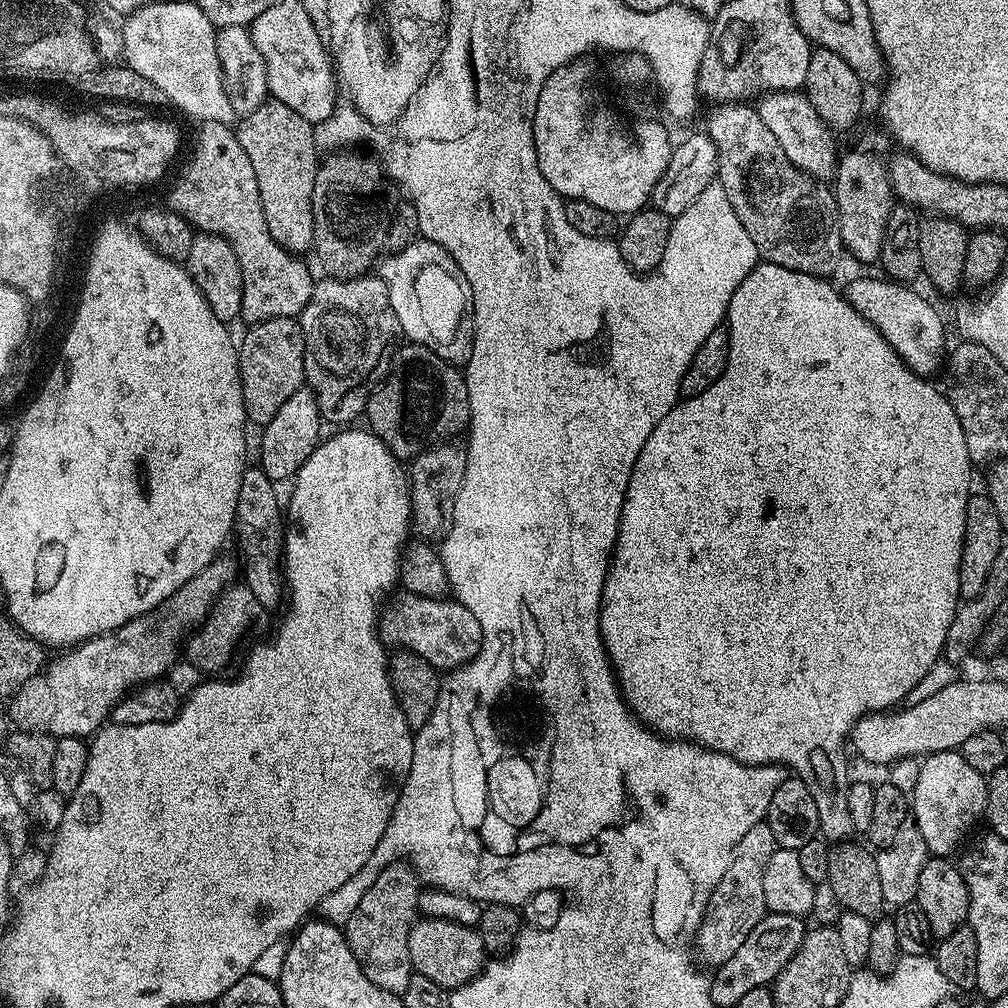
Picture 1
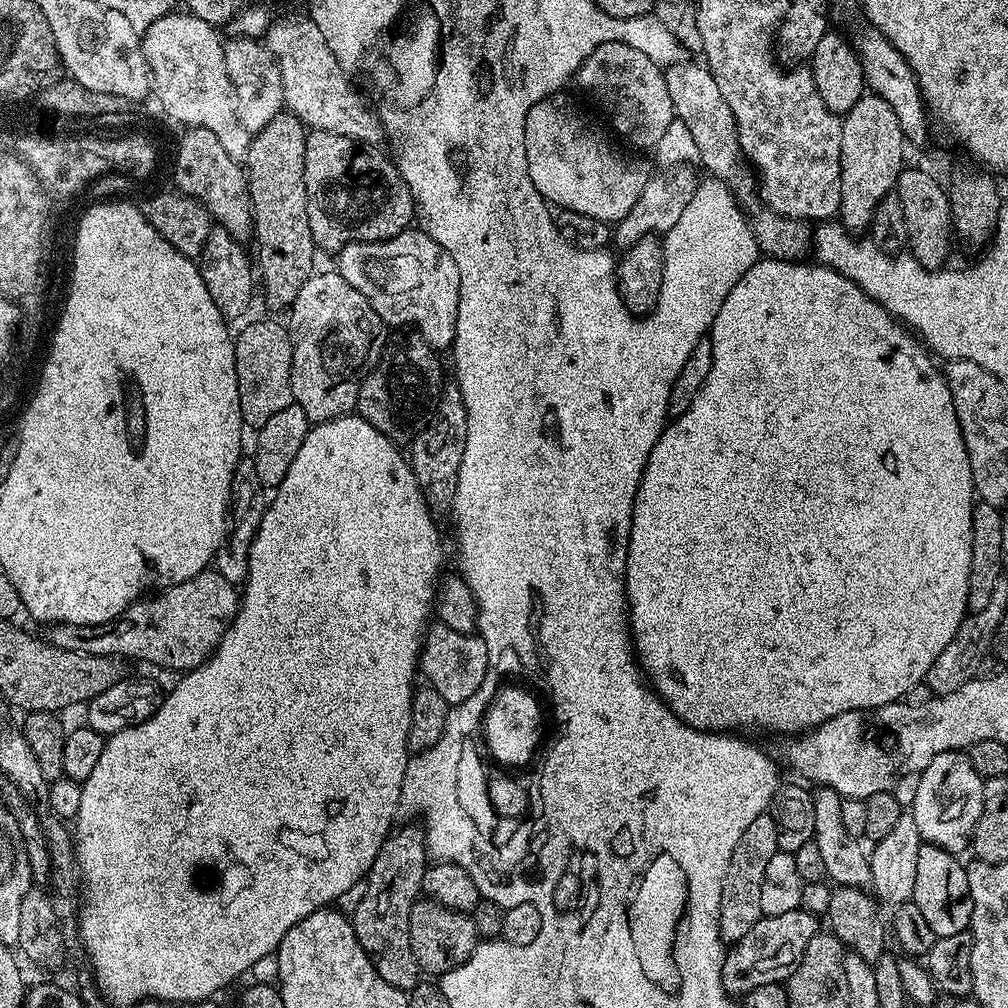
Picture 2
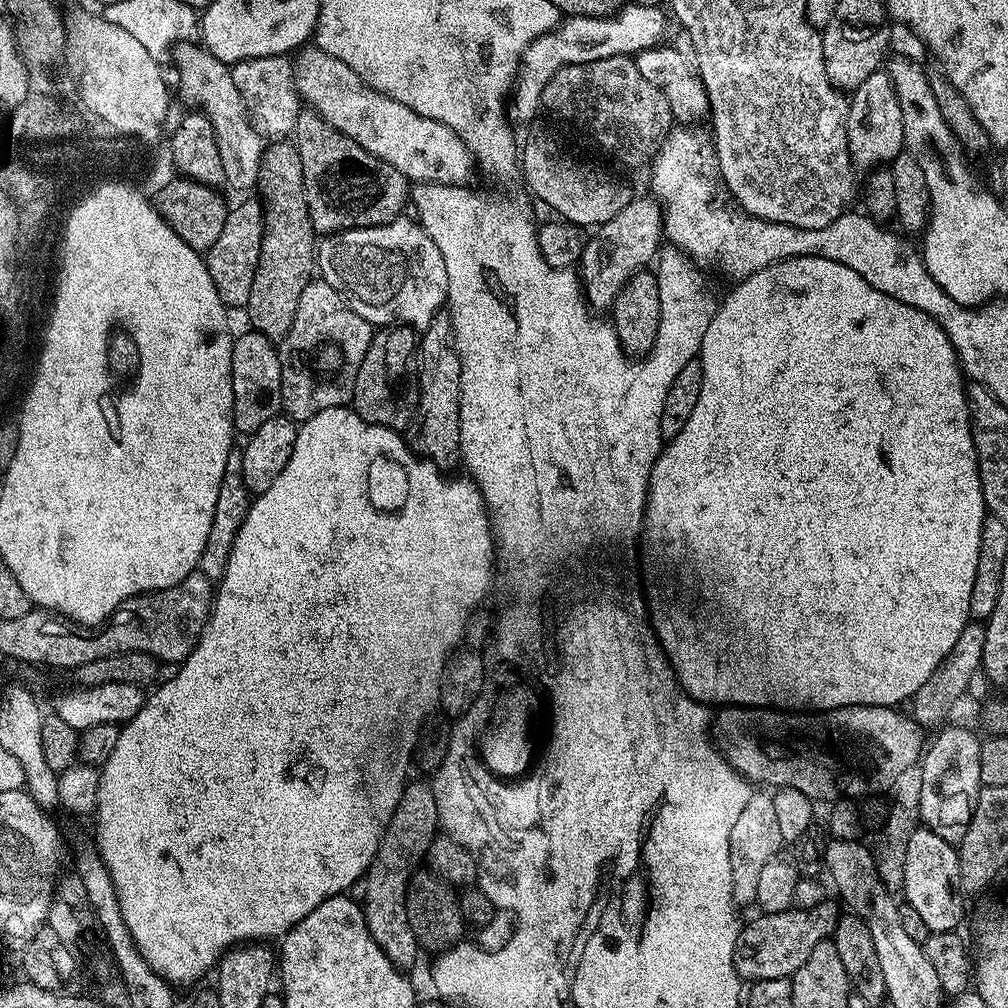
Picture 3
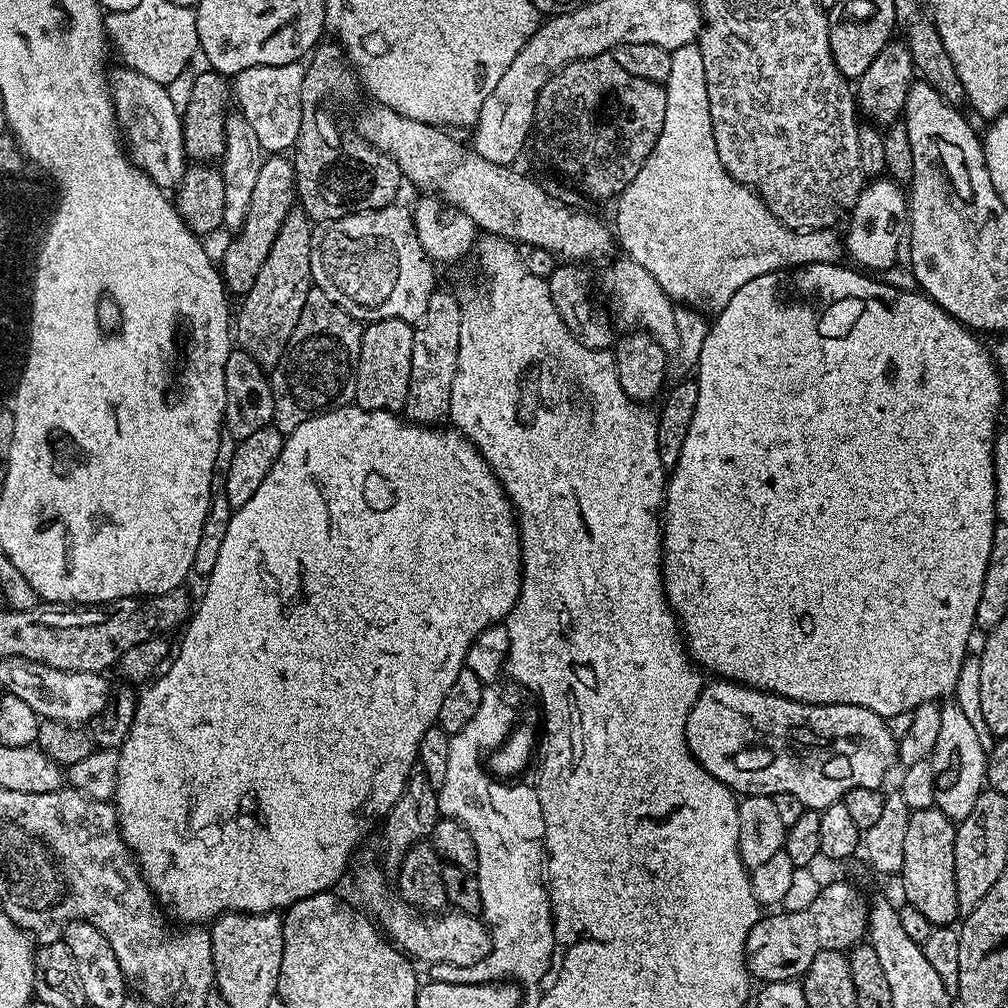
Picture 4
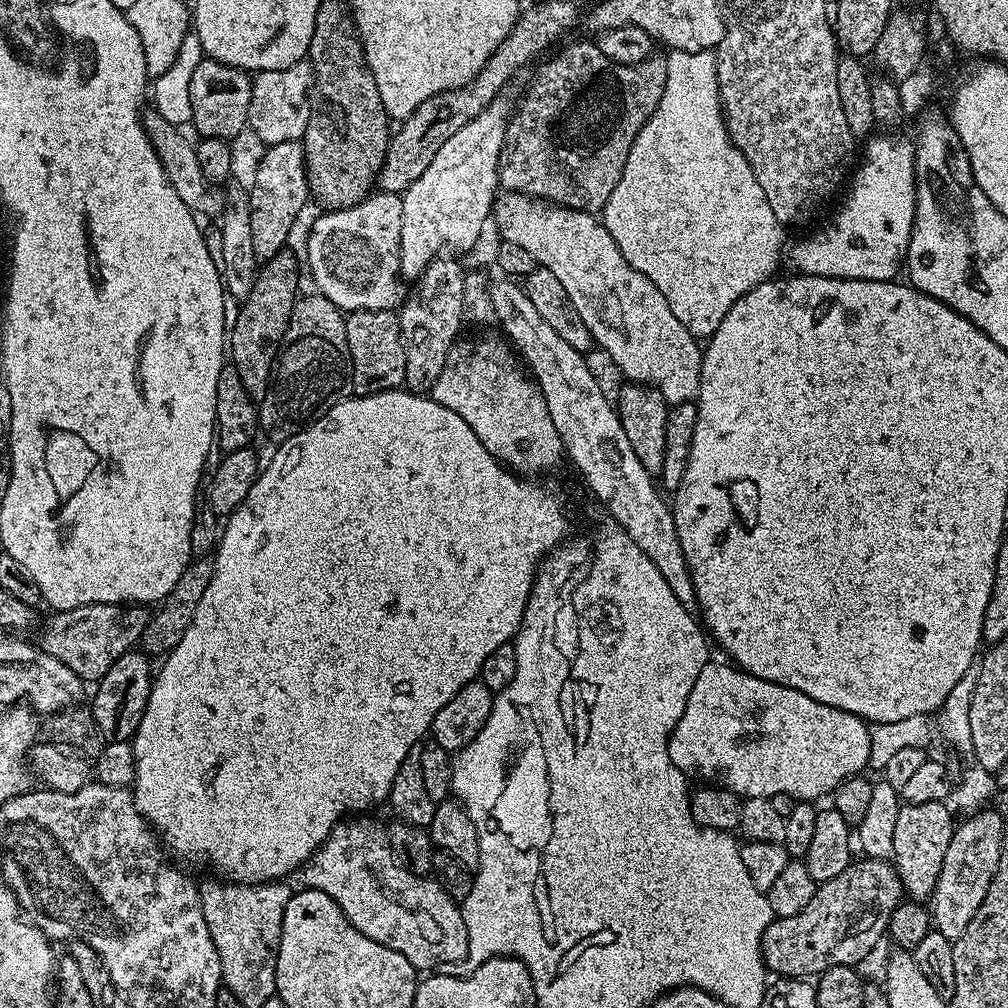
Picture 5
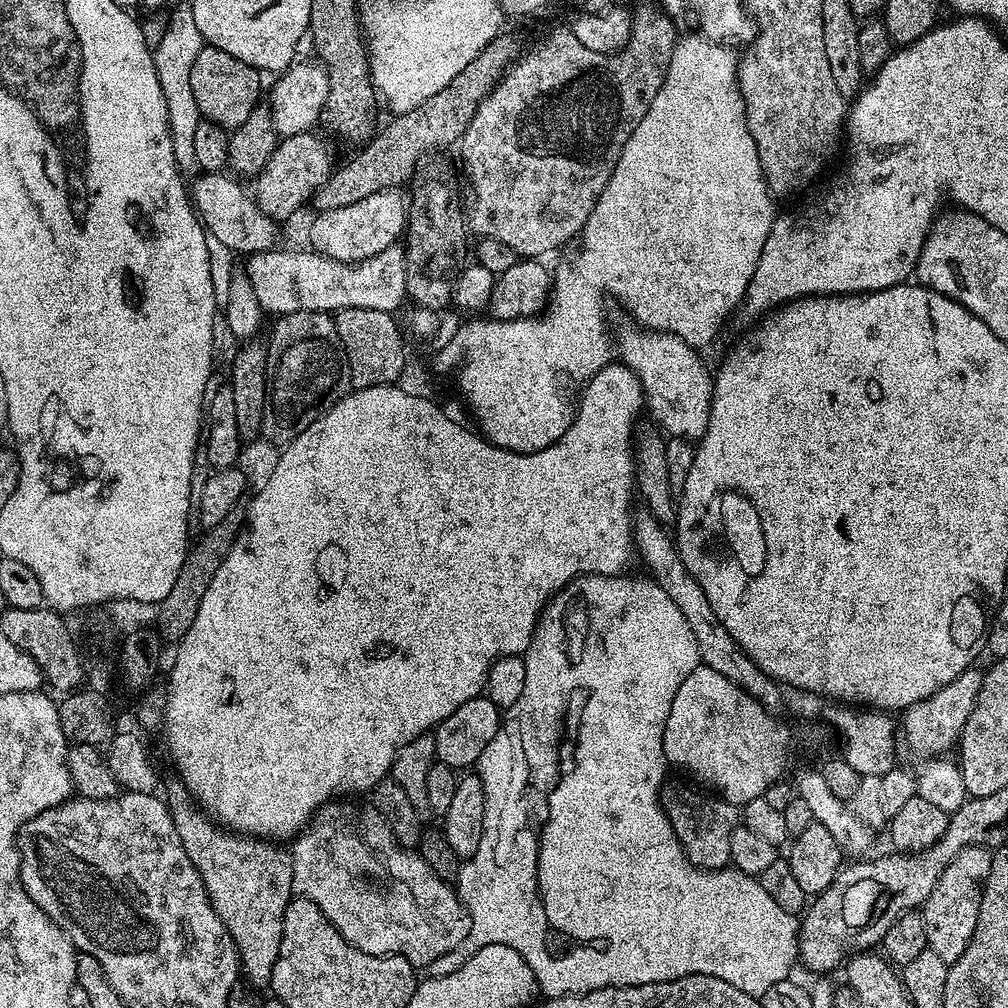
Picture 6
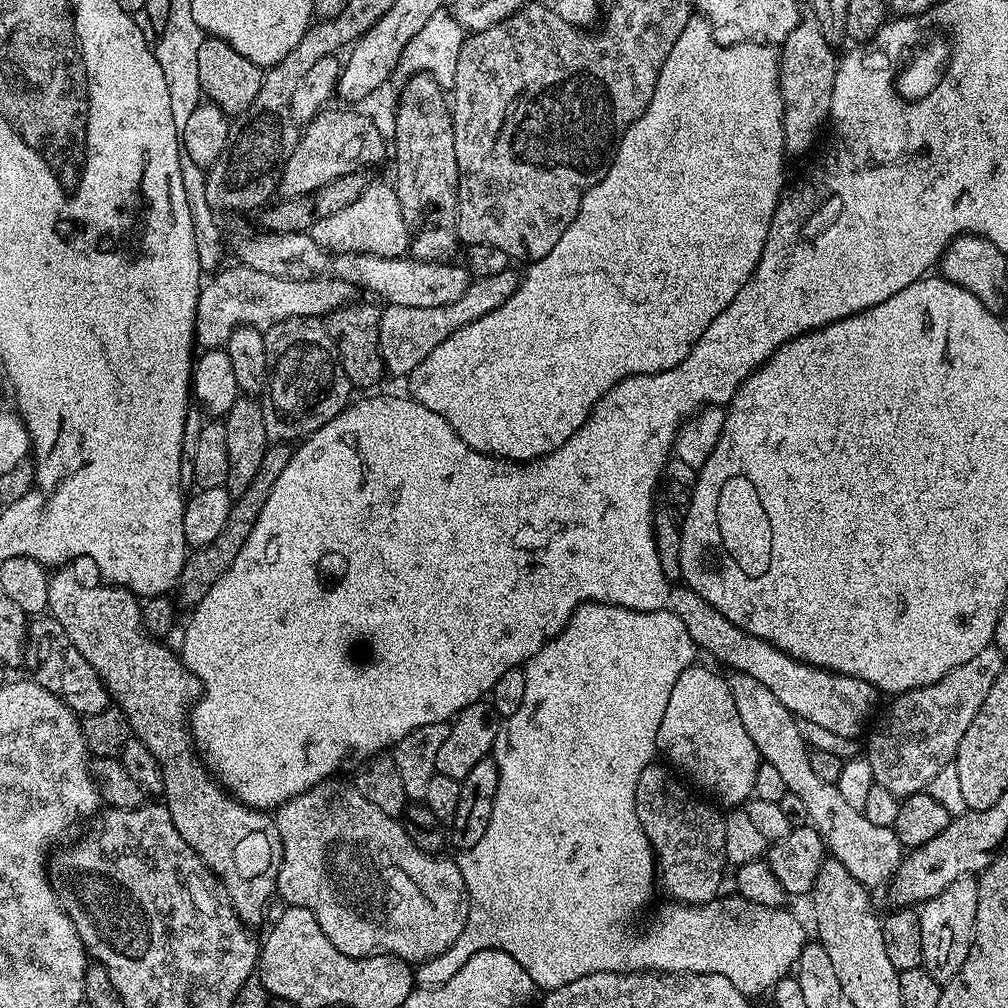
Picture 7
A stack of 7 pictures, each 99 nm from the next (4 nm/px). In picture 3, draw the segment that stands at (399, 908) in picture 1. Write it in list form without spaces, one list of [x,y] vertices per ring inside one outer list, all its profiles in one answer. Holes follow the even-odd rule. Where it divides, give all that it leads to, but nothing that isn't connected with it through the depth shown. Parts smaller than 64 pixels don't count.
[[[409,782],[405,784],[402,798],[398,802],[398,806],[386,826],[382,842],[378,846],[378,854],[368,868],[366,877],[368,889],[364,892],[364,900],[362,899],[366,926],[370,930],[374,942],[378,942],[378,946],[386,954],[386,958],[401,970],[408,970],[408,967],[416,960],[416,952],[418,953],[416,936],[406,918],[408,881],[417,871],[416,863],[419,860],[421,863],[427,857],[439,828],[440,812],[432,793],[431,783]]]

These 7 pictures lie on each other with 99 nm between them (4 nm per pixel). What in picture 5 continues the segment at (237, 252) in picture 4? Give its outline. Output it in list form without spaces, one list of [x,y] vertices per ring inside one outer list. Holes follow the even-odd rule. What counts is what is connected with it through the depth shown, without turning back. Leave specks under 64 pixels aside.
[[[301,141],[278,142],[267,145],[263,149],[264,157],[256,164],[256,173],[252,176],[252,193],[246,197],[250,208],[250,234],[254,238],[254,254],[257,261],[267,262],[278,253],[285,251],[288,235],[296,224],[296,215],[304,208],[304,203],[309,203],[308,171],[304,165],[304,145]]]

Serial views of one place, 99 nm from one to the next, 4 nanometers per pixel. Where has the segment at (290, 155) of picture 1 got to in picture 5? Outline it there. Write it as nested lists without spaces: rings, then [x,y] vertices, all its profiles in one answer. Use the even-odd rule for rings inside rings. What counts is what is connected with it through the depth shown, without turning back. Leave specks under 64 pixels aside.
[[[285,250],[267,261],[259,269],[254,290],[240,305],[236,316],[236,325],[230,328],[230,360],[239,370],[242,386],[259,402],[268,393],[274,375],[276,358],[280,354],[280,341],[286,334],[290,314],[298,299],[296,293],[296,260]]]

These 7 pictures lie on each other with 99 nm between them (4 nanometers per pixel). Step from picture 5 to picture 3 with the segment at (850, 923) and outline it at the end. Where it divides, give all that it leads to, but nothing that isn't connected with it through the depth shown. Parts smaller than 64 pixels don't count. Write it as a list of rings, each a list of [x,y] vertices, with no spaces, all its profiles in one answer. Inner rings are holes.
[[[825,898],[813,908],[790,907],[785,912],[766,912],[743,925],[734,950],[734,967],[741,981],[755,982],[766,978],[792,977],[810,958],[810,950],[818,942],[829,939],[836,931],[842,908],[835,899]]]

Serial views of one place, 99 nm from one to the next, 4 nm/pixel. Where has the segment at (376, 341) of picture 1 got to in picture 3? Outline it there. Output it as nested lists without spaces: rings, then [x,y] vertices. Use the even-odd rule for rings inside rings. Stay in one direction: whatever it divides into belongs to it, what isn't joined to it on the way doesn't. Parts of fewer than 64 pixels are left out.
[[[313,278],[306,290],[302,290],[294,322],[278,344],[282,366],[283,415],[303,422],[314,418],[314,414],[322,410],[345,407],[351,401],[354,378],[358,378],[358,366],[362,366],[362,358],[366,358],[366,350],[372,344],[373,335],[373,325],[368,324],[366,318],[362,318],[349,306],[342,293],[334,290],[334,286],[330,286],[323,278]]]

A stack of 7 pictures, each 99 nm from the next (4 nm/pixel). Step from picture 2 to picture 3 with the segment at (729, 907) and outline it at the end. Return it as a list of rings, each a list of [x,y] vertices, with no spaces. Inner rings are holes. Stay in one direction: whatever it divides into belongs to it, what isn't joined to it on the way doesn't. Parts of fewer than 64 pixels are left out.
[[[753,791],[750,802],[746,802],[746,806],[742,806],[742,814],[738,814],[738,822],[734,822],[734,830],[730,830],[730,882],[732,897],[737,906],[755,905],[758,894],[758,874],[762,874],[762,866],[766,866],[768,860],[777,859],[779,852],[776,851],[784,847],[784,839],[774,811],[772,792]]]

